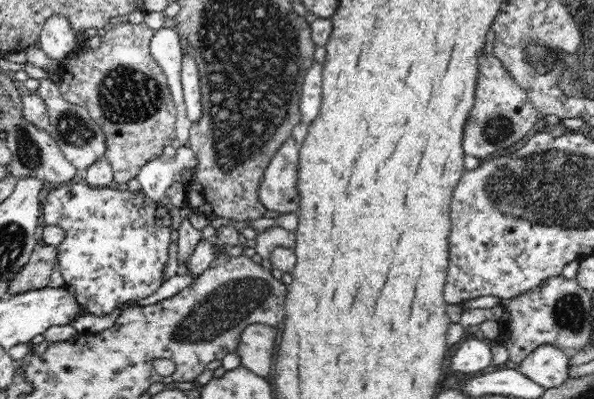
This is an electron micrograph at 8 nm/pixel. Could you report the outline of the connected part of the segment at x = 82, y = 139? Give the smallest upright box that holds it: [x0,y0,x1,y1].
[35,79,106,175]

